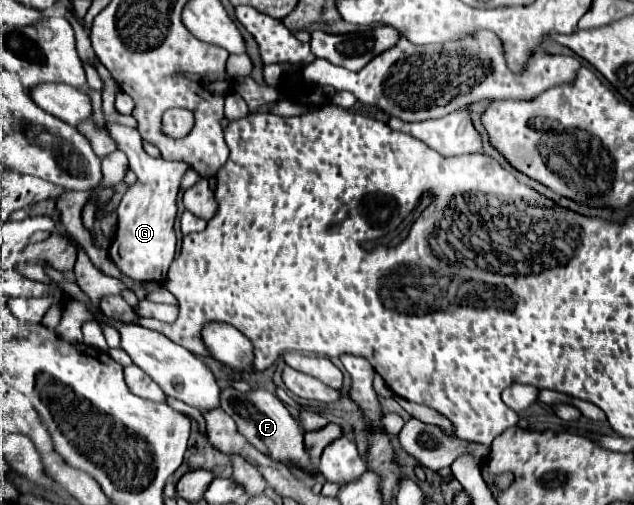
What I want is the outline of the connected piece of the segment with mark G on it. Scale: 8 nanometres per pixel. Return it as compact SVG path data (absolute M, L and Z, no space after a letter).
M116 123L106 125L112 133L114 141L118 143L118 149L126 153L130 161L130 169L136 173L136 183L128 189L128 193L122 197L116 213L118 213L118 225L116 225L116 237L110 243L108 255L114 261L114 265L134 281L156 281L164 283L168 267L176 253L176 233L174 233L174 219L176 219L176 195L178 195L178 183L182 175L188 171L188 165L182 165L180 161L162 161L150 157L142 149L142 137L138 129L122 127Z

